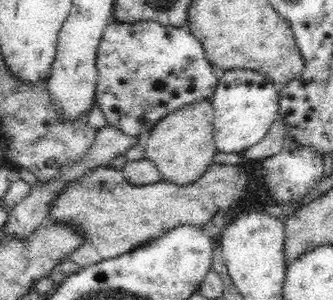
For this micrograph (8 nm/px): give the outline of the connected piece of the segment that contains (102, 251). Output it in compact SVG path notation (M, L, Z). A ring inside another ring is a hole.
M212 163L208 170L190 185L176 185L174 182L163 180L138 187L125 179L123 169L114 168L111 165L100 166L88 171L84 177L64 185L52 199L48 217L52 223L70 226L82 236L82 245L68 252L67 257L83 268L104 261L104 259L120 257L152 239L164 235L174 227L180 225L206 226L220 209L223 209L223 213L227 212L233 201L243 197L248 189L248 182L248 173L242 167Z

